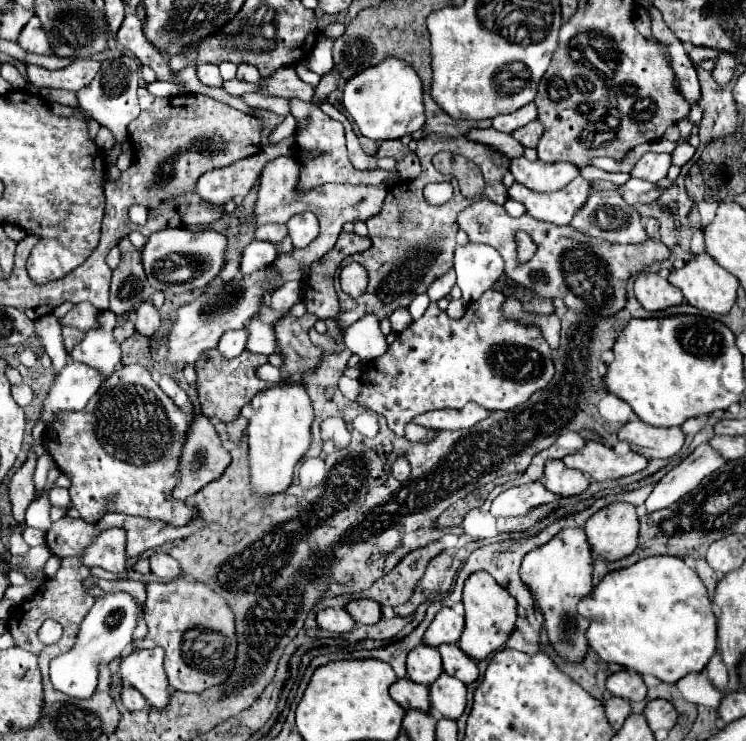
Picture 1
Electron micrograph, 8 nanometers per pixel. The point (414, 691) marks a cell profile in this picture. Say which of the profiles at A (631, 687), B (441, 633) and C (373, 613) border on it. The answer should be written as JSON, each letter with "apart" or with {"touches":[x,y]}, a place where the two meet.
{"A":"apart","B":"apart","C":"apart"}

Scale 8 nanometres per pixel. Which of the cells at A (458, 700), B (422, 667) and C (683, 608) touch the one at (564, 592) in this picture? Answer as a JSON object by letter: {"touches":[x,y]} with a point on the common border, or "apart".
{"A":"apart","B":"apart","C":{"touches":[586,617]}}

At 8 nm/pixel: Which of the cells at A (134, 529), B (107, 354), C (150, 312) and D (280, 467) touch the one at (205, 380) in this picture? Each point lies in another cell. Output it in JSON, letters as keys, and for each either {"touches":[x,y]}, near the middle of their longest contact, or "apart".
{"A":"apart","B":"apart","C":"apart","D":{"touches":[257,393]}}

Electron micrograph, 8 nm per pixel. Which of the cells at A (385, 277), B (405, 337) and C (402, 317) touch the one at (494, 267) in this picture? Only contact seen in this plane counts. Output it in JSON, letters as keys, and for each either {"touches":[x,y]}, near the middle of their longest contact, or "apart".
{"A":{"touches":[453,256]},"B":{"touches":[480,296]},"C":"apart"}

